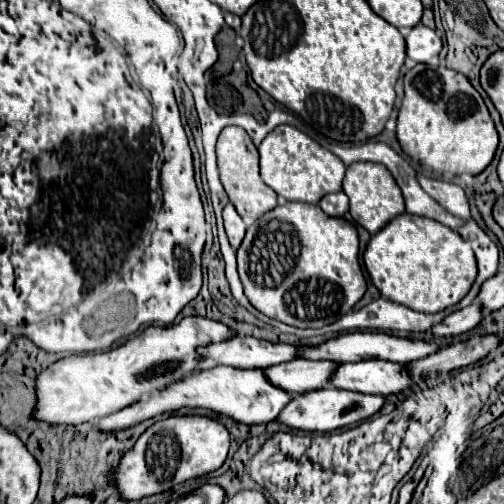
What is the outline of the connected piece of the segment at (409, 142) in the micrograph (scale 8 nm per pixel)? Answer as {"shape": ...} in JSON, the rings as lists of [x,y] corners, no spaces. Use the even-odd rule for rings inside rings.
{"shape":[[[416,64],[404,74],[404,98],[396,118],[396,138],[404,154],[420,162],[422,166],[430,166],[438,174],[452,172],[452,174],[476,176],[492,162],[494,152],[498,148],[498,132],[494,128],[494,122],[488,114],[482,96],[472,88],[472,84],[464,74],[450,70],[446,66],[428,68],[424,64]]]}

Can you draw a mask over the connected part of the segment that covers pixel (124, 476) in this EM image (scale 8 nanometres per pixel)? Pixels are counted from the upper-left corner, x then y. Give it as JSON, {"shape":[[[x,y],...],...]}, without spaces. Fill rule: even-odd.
{"shape":[[[170,416],[160,420],[138,438],[134,448],[120,458],[120,466],[112,470],[116,496],[120,500],[142,500],[166,492],[184,480],[214,472],[224,464],[228,446],[230,434],[218,420],[206,416]]]}

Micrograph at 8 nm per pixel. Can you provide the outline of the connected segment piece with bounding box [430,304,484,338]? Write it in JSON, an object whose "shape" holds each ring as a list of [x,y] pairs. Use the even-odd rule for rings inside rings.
{"shape":[[[470,304],[464,310],[456,310],[452,312],[448,318],[444,318],[440,324],[430,328],[432,336],[440,336],[440,338],[452,338],[452,336],[460,336],[472,328],[476,328],[482,320],[482,308],[478,304]]]}

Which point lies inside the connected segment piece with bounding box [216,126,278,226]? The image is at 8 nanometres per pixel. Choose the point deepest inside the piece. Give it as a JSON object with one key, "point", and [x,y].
{"point":[237,157]}

